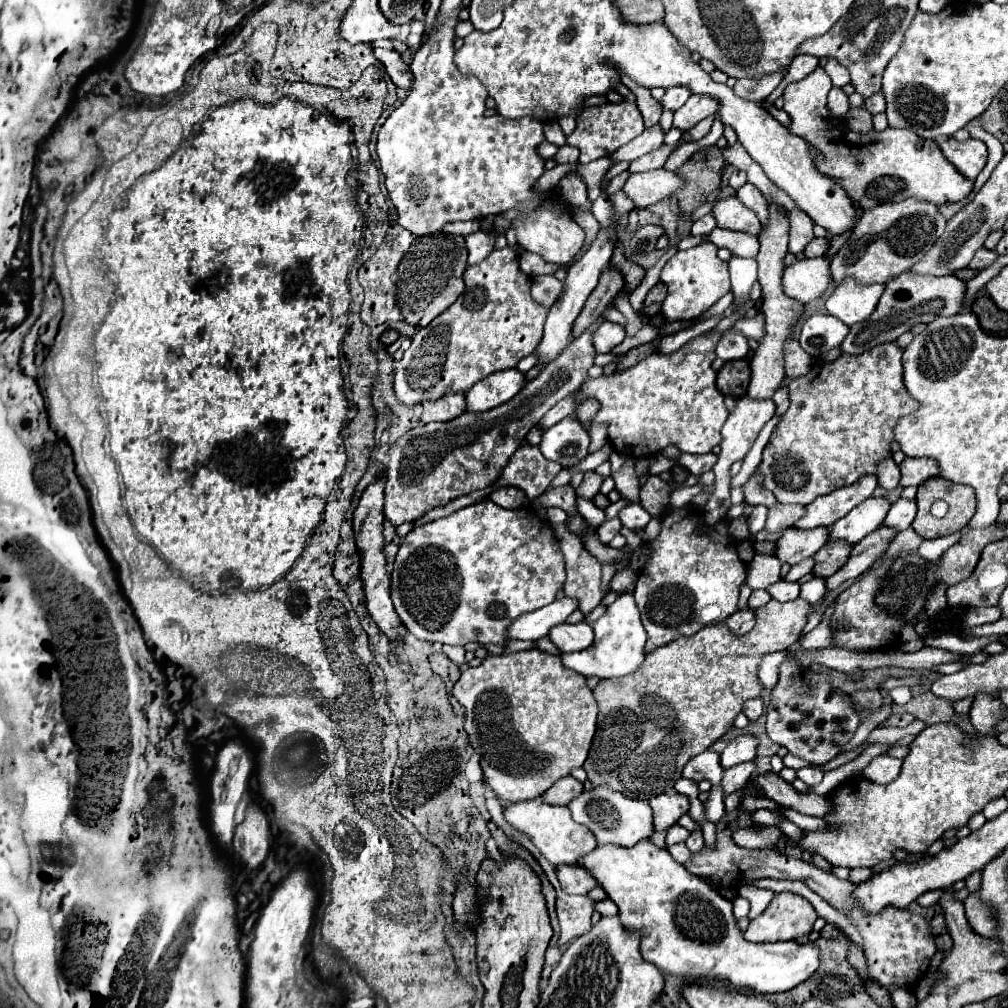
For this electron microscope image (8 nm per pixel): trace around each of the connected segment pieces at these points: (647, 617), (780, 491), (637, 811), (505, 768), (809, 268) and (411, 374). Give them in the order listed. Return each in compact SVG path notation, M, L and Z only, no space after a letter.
M683 505L671 509L671 515L665 515L661 519L659 535L653 541L649 541L649 551L651 551L649 561L639 569L637 587L633 591L633 597L641 611L643 627L647 631L647 651L667 645L681 635L695 635L705 625L721 623L737 609L739 585L747 577L747 567L739 559L737 547L729 547L731 539L721 539L721 541L711 539L707 535L709 527L701 519L703 519L703 509L697 505Z
M897 343L877 345L861 355L839 355L831 363L813 365L809 373L789 383L789 409L771 433L769 443L763 449L763 461L757 473L764 478L763 487L771 491L779 503L809 505L819 495L831 493L839 487L853 485L863 475L875 475L877 465L891 457L893 429L897 421L919 409L919 403L909 397L903 385L903 349Z
M597 785L591 791L579 793L569 805L573 819L595 835L597 843L615 843L619 847L633 847L639 839L649 839L653 835L653 815L647 801L627 799L619 791L609 789L607 785Z
M527 649L511 655L485 657L479 667L469 667L461 673L451 693L465 707L465 731L469 735L469 745L481 755L479 763L485 783L493 789L499 801L513 803L541 797L557 779L585 763L597 729L595 721L599 709L585 677L565 669L559 655Z
M823 257L801 259L785 269L783 291L801 303L811 303L825 293L829 281L829 261L825 261Z
M511 247L493 249L481 263L463 273L465 293L431 325L419 329L395 367L395 393L403 405L437 399L443 393L465 393L489 373L517 367L543 337L547 307L531 297L531 277L519 269Z

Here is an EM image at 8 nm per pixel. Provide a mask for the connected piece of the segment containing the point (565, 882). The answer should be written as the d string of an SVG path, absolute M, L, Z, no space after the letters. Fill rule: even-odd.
M557 865L555 867L555 875L563 887L563 891L567 893L587 893L589 889L597 887L597 881L585 873L585 869L579 869L575 865Z

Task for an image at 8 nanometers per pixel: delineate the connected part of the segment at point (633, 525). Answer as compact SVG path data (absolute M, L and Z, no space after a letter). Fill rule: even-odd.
M631 503L631 505L627 505L627 507L623 507L621 511L619 511L619 519L621 519L621 523L623 523L623 527L629 527L629 529L643 529L649 521L651 521L651 517L649 517L649 513L639 505L639 503Z

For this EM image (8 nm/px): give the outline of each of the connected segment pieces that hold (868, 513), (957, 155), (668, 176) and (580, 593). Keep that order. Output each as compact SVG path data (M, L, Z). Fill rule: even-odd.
M867 499L855 509L851 509L843 519L835 521L829 527L829 541L845 541L849 545L855 545L869 533L873 533L877 527L881 527L887 509L889 509L887 499Z
M947 139L941 145L943 155L957 167L957 171L967 177L969 181L975 181L979 171L985 167L987 161L987 145L977 139L967 139L967 141L957 141L957 139Z
M655 169L647 173L631 173L623 185L623 193L635 203L635 207L643 209L669 197L679 187L681 179L675 173L667 169Z
M555 525L555 535L561 543L561 551L565 555L567 565L567 581L563 585L563 591L567 597L579 603L577 609L583 615L589 615L603 597L601 565L589 551L585 551L579 535L569 533L565 525Z

